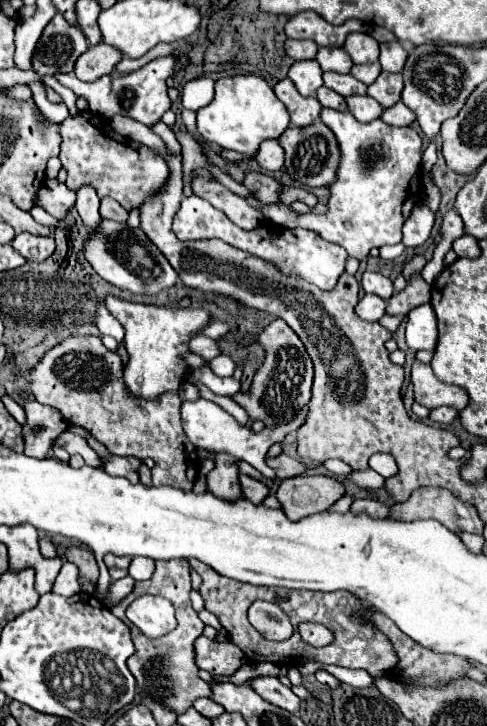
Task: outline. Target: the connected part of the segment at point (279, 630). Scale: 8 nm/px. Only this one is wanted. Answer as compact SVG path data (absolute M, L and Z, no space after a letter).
M264 600L252 602L252 606L248 608L248 620L266 640L282 642L282 640L288 640L294 632L282 608Z

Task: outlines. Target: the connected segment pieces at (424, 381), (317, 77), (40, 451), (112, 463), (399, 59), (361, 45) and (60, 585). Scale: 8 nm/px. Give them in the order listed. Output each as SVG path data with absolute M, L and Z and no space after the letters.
M414 360L412 364L412 384L414 384L414 398L416 402L424 404L426 408L438 406L454 406L458 410L466 408L468 394L464 388L440 382L432 372L430 364L422 364Z
M316 60L294 62L290 66L288 78L294 82L302 96L316 96L316 90L322 86L322 70Z
M30 398L24 402L24 410L26 410L26 424L22 426L26 440L24 454L34 458L46 458L50 442L64 430L68 430L68 424L64 422L62 414L56 408L44 406Z
M112 456L110 460L104 462L104 470L112 476L120 476L128 478L130 482L138 482L138 466L142 462L134 460L134 458L122 458L122 456Z
M398 40L380 44L380 64L384 72L400 72L404 68L406 58L408 58L408 52L400 46Z
M362 32L348 34L344 42L344 50L350 54L354 64L368 64L378 60L378 42Z
M64 562L60 574L56 576L56 582L54 582L54 588L52 588L54 594L60 594L60 596L74 596L80 592L80 582L78 582L78 568L70 562Z

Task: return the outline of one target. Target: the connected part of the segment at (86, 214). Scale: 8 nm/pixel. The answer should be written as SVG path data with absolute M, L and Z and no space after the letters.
M80 186L80 190L76 190L76 208L84 220L84 224L88 228L96 228L98 222L102 220L98 206L100 206L100 198L96 194L96 190L92 190L92 186Z

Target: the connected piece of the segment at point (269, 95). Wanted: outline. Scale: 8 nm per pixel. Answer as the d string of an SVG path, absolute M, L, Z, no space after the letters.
M228 76L216 82L216 98L198 110L198 132L220 144L226 150L236 150L242 154L252 154L258 150L260 142L276 140L290 124L290 114L286 106L276 98L274 90L260 76Z

